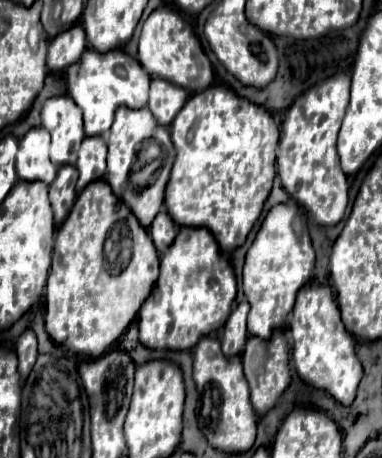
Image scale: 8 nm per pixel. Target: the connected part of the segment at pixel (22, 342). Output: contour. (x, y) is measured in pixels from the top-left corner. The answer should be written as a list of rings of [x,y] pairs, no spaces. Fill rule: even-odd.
[[[25,330],[23,336],[17,340],[17,358],[19,358],[19,374],[25,380],[29,376],[29,370],[33,368],[33,362],[37,360],[37,338],[33,330]]]

